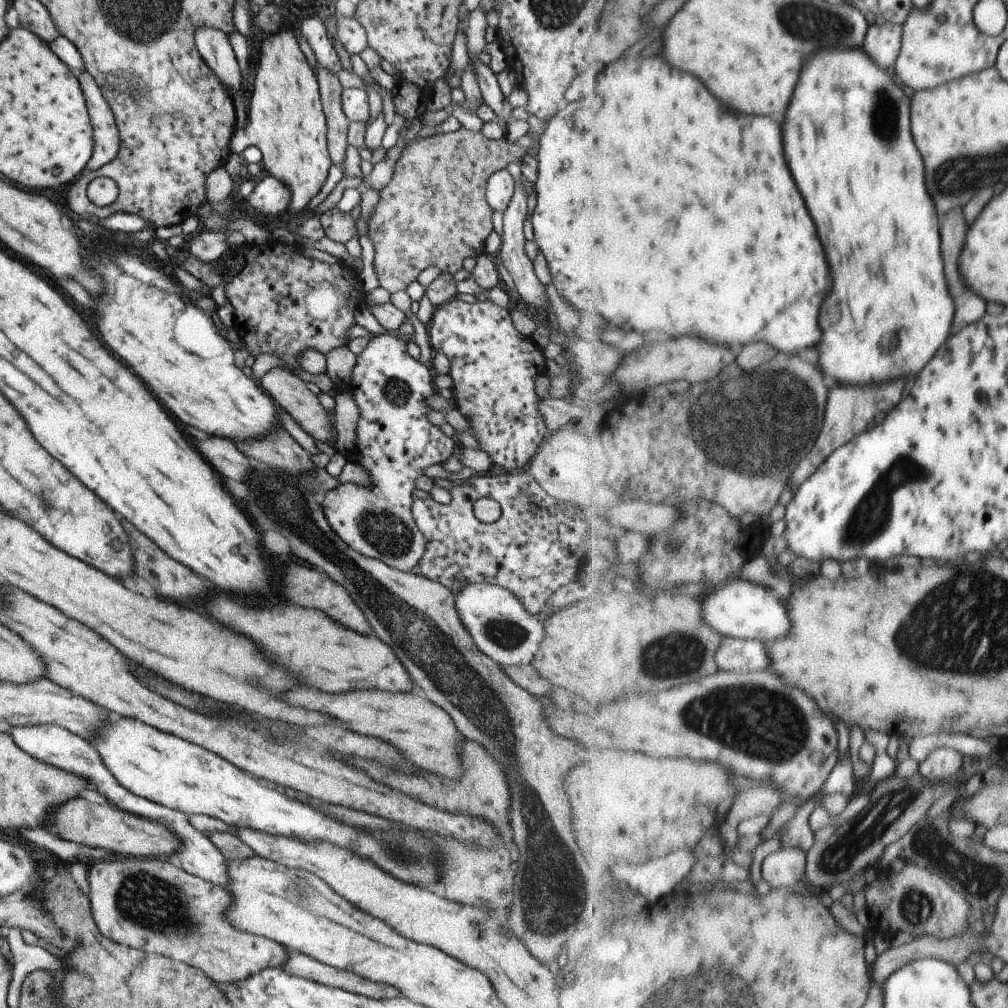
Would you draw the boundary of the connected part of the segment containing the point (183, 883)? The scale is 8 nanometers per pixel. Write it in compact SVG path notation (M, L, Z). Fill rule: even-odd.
M120 857L97 861L92 868L88 871L88 884L89 884L89 903L91 904L91 913L95 920L96 926L102 936L107 939L114 940L114 942L124 942L124 945L128 945L133 949L140 949L147 953L159 954L178 963L187 964L189 967L194 967L196 970L207 976L214 982L236 982L246 978L247 976L256 974L260 970L268 967L283 966L287 961L288 949L278 944L272 939L266 937L257 937L256 935L247 933L246 931L236 930L226 919L225 910L230 903L233 904L233 896L231 897L226 888L219 887L212 884L199 876L190 874L180 867L176 867L170 860L164 860L157 857L122 857L124 860L120 860Z

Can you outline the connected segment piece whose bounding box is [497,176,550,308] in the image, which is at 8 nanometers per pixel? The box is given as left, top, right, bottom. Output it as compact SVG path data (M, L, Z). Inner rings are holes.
M524 176L521 181L515 181L515 194L512 197L509 207L503 212L503 227L501 232L501 247L498 252L497 258L506 267L506 270L512 276L514 280L515 288L513 295L518 300L524 300L526 304L534 304L534 306L543 306L548 308L548 297L546 294L545 286L538 280L533 260L528 258L525 251L525 238L524 238L524 220L528 213L527 194L523 188L524 184L528 184L524 180Z

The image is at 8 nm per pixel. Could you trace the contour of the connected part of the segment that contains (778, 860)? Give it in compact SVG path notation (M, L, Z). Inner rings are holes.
M781 847L763 862L763 878L772 888L793 888L806 881L809 853L803 848Z

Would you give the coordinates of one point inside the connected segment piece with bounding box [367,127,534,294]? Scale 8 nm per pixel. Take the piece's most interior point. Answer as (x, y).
(434, 212)

